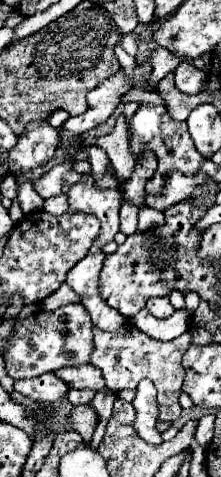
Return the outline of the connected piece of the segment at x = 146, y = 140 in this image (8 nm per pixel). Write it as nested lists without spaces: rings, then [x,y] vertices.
[[[141,104],[140,109],[134,113],[132,121],[130,121],[130,127],[132,127],[132,153],[138,157],[144,149],[150,149],[158,155],[158,169],[154,173],[154,177],[150,179],[150,183],[146,185],[146,191],[150,195],[154,193],[162,193],[164,189],[164,179],[162,175],[166,171],[182,171],[184,175],[196,175],[204,163],[204,157],[196,151],[194,143],[192,143],[192,137],[188,135],[188,125],[186,123],[178,123],[174,121],[166,107],[162,105],[154,104]]]

